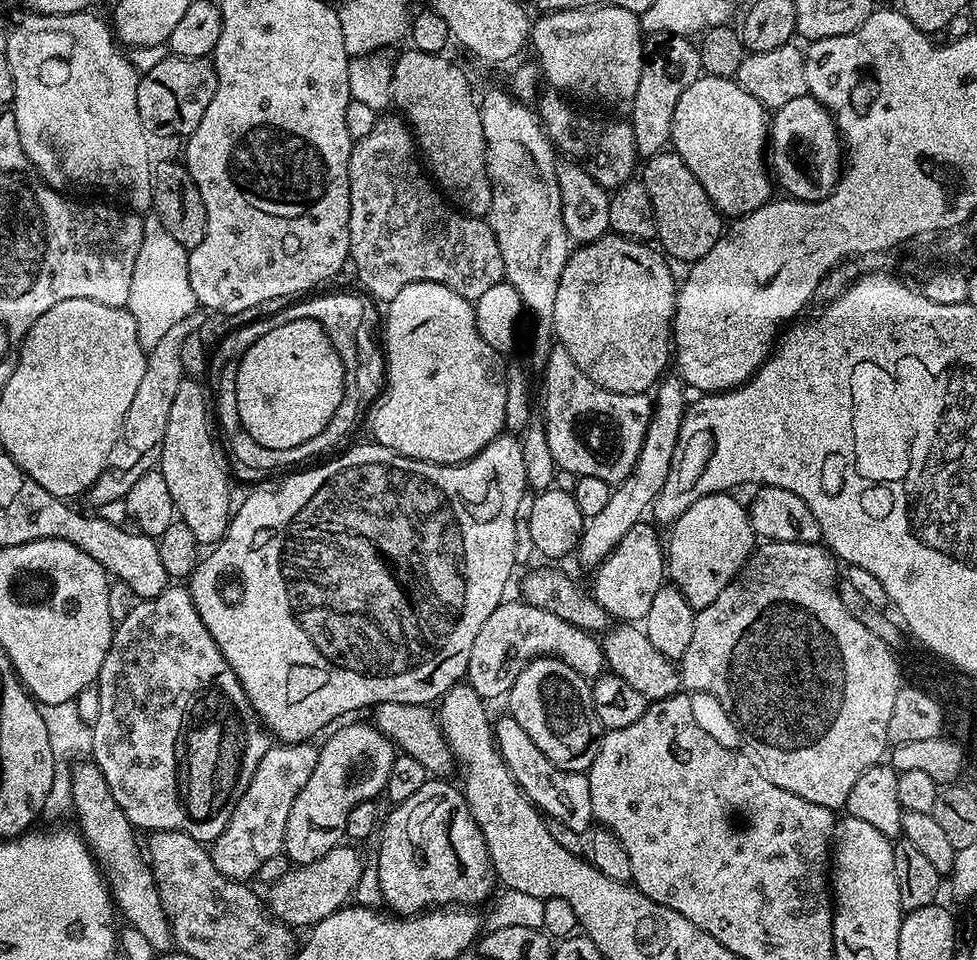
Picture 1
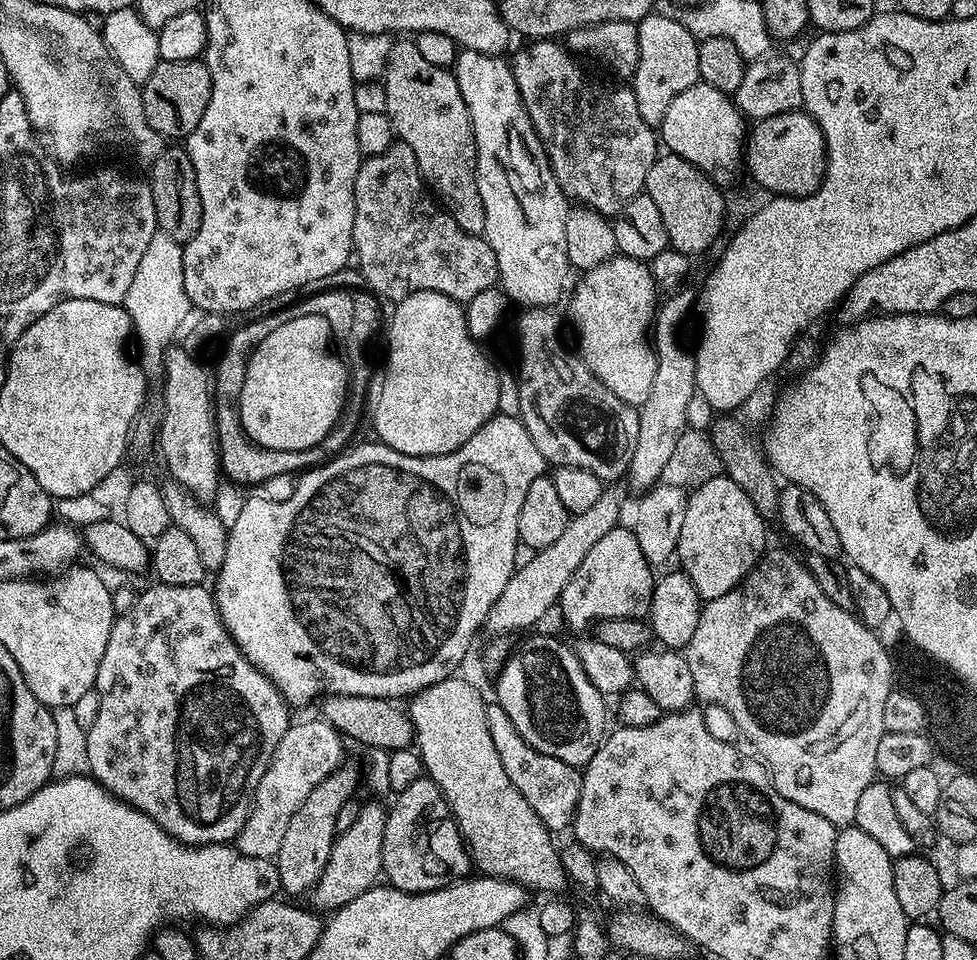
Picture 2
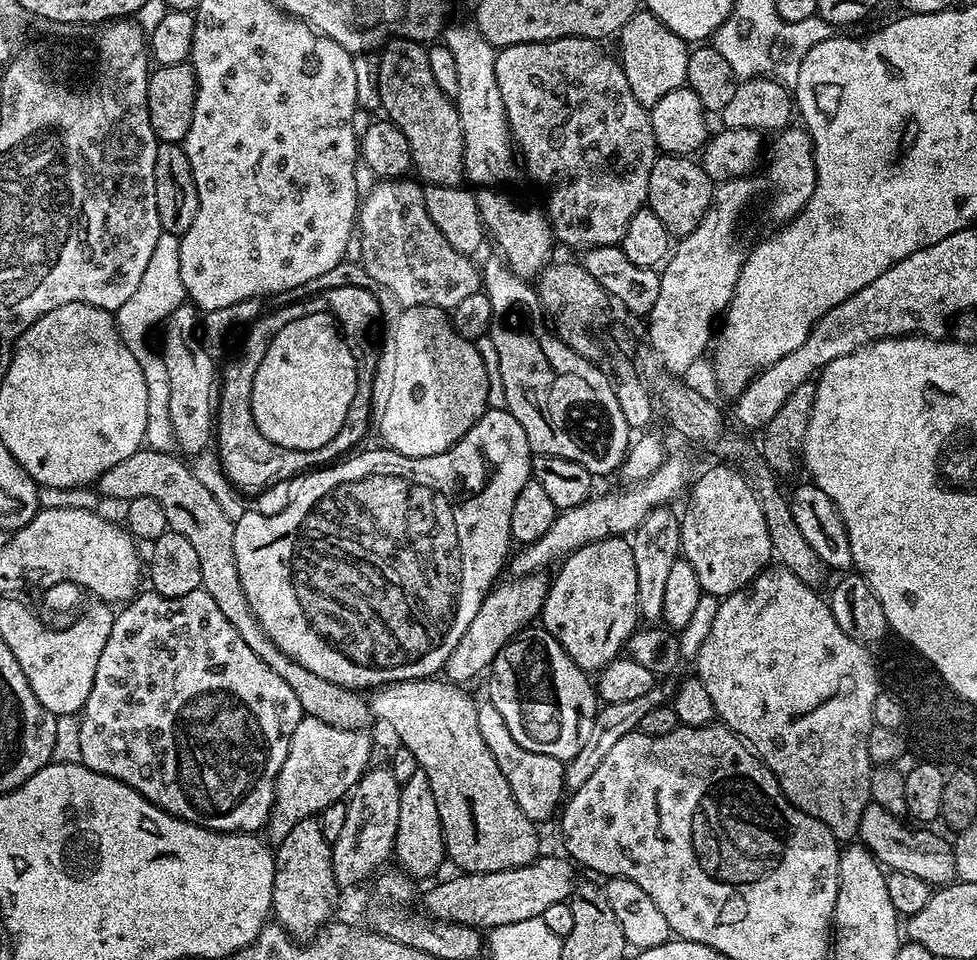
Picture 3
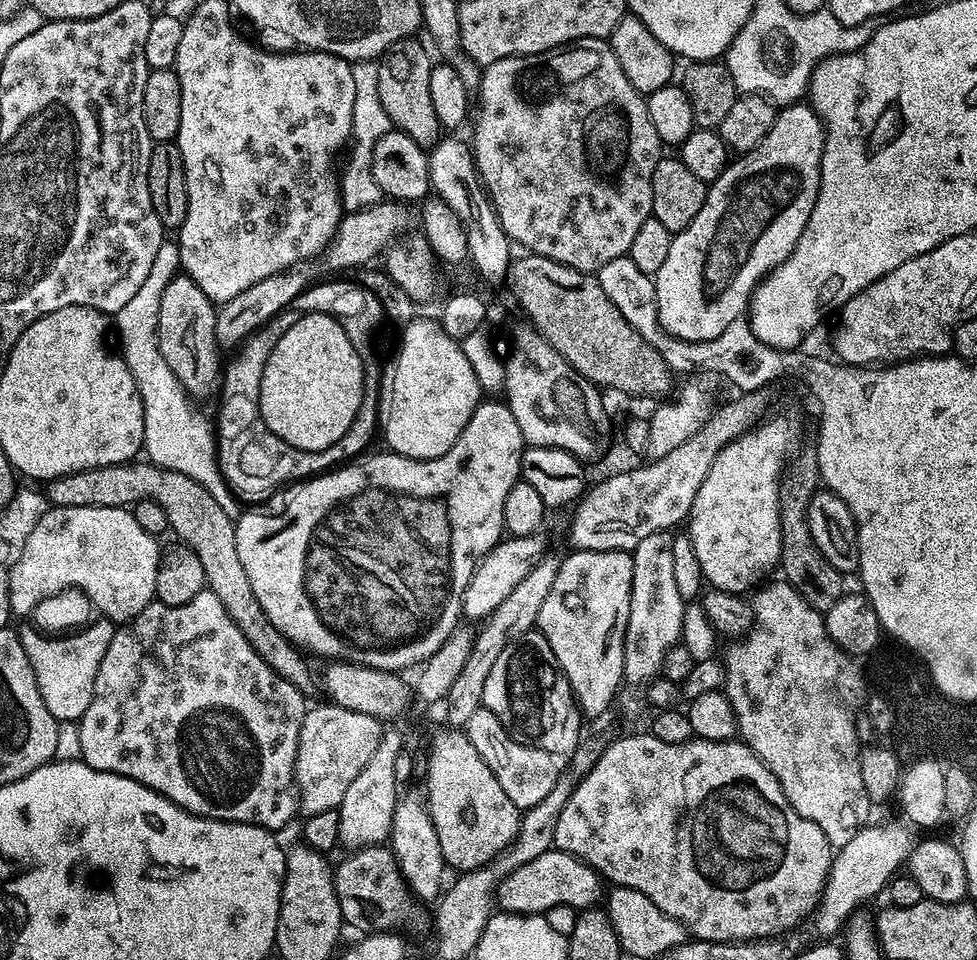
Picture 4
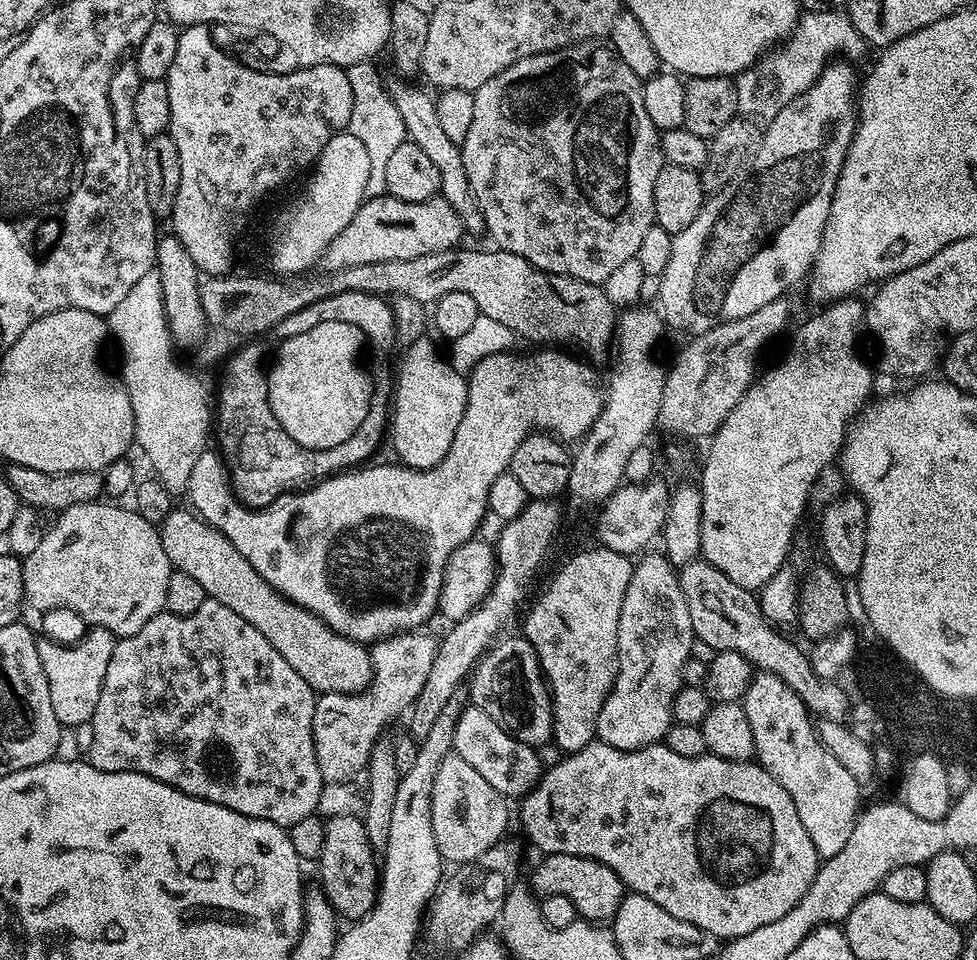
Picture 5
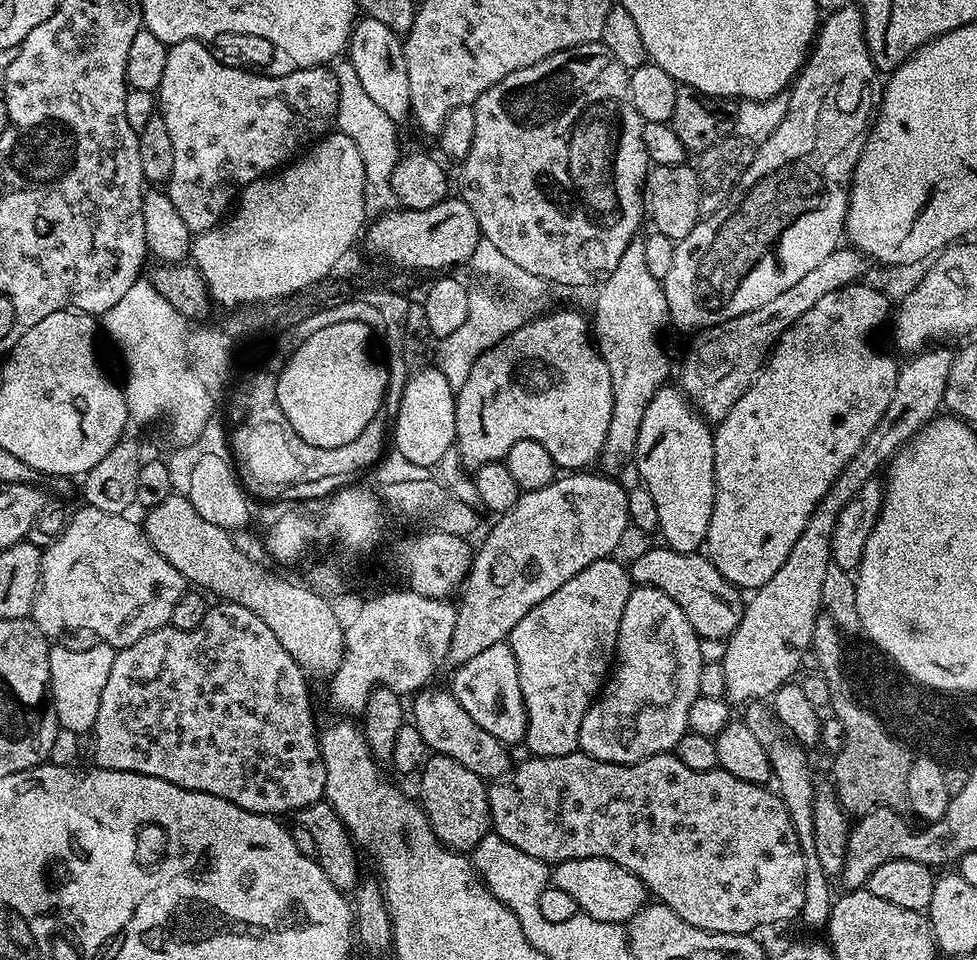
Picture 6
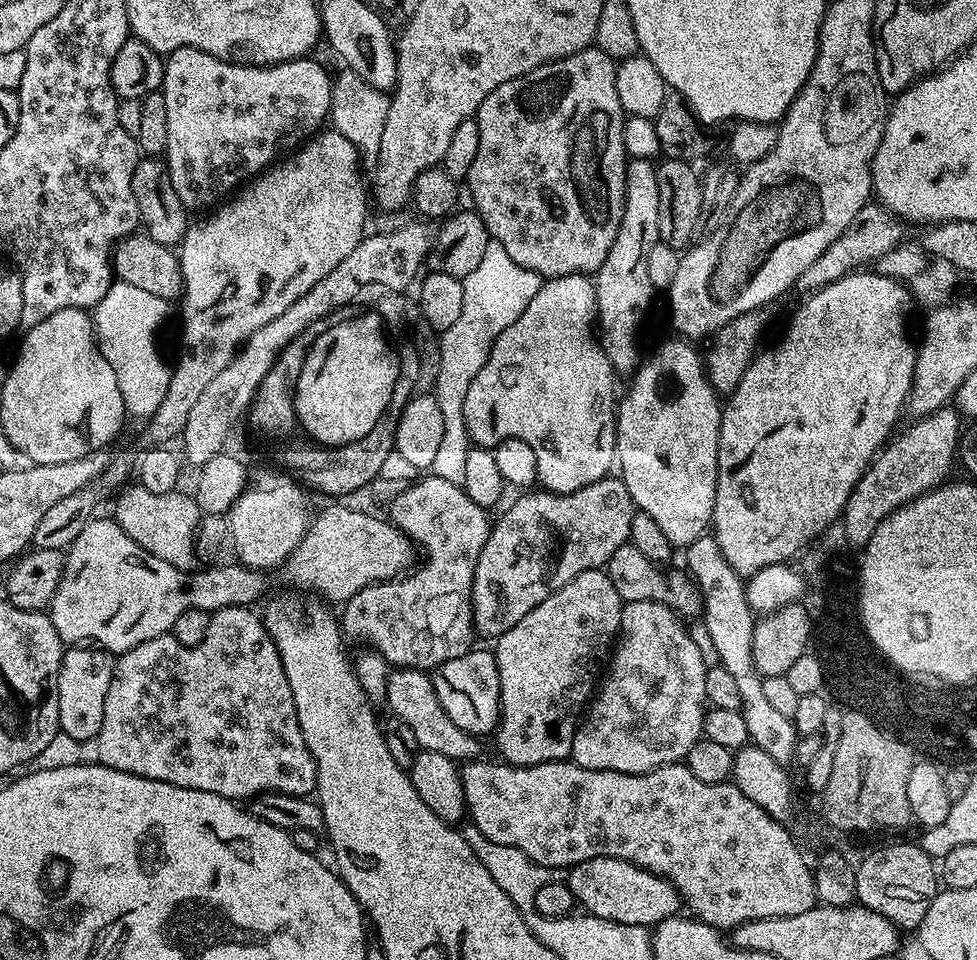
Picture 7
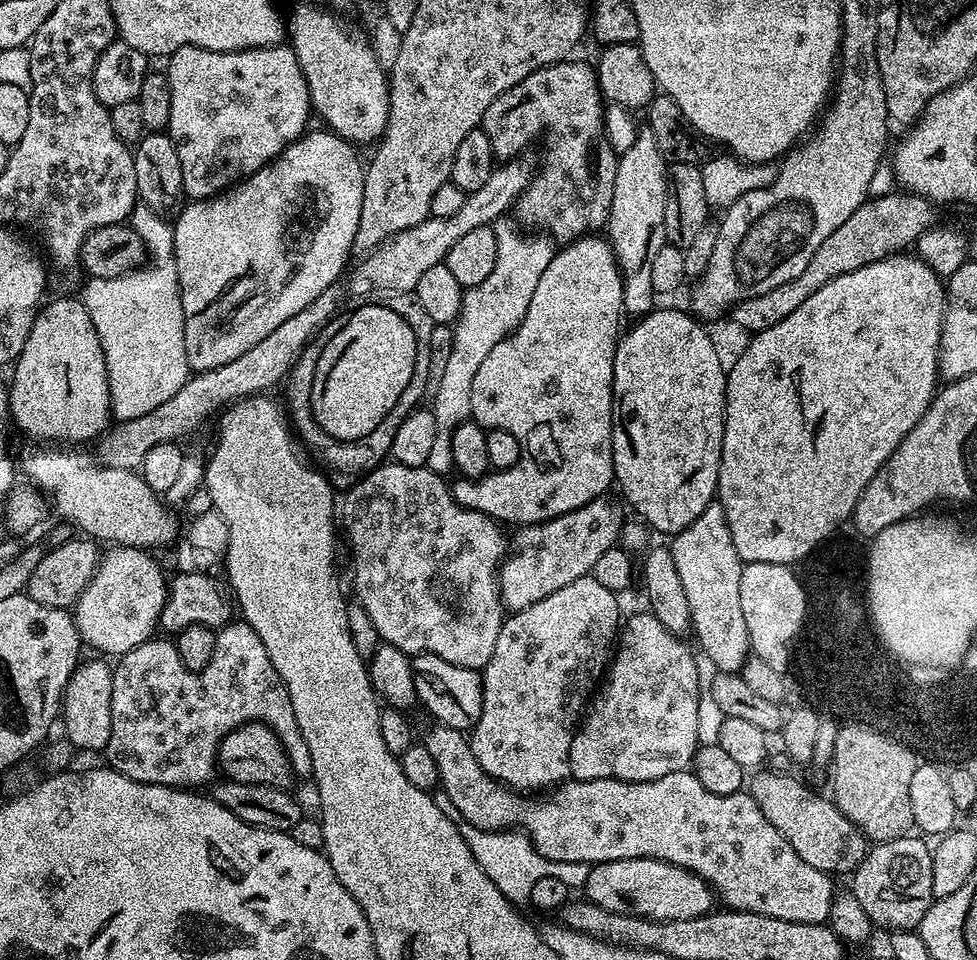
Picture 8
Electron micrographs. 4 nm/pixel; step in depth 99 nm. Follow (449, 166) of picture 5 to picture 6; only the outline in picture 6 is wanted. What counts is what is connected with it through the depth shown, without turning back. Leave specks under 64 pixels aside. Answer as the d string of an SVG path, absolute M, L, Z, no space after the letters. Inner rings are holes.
M357 19L348 40L346 58L354 66L366 95L380 107L397 126L409 123L412 115L410 106L410 73L406 71L404 40L390 26L377 20Z

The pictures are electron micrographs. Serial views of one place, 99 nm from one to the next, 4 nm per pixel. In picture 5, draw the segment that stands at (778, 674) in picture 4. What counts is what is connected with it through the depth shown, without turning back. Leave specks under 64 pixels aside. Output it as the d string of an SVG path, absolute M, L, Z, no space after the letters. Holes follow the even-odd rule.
M757 671L744 691L742 705L746 718L750 718L750 731L754 733L755 759L790 794L810 842L821 858L838 854L854 830L856 818L862 811L860 792L862 785L820 744L813 717L802 698L775 674Z

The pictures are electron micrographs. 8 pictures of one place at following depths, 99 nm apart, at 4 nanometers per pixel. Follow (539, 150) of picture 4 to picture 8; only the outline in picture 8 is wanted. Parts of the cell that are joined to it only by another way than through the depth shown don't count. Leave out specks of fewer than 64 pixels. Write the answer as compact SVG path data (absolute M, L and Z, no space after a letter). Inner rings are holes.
M571 60L552 64L549 68L539 68L522 78L522 82L506 90L506 94L490 102L482 121L484 133L490 138L492 155L500 162L521 155L527 144L534 143L543 132L552 128L552 168L541 167L537 171L531 186L516 199L514 213L521 225L529 224L524 226L547 234L556 242L578 240L581 236L599 233L607 225L610 202L614 198L614 174L618 159L618 153L610 146L604 133L606 101L600 94L596 69L591 63Z

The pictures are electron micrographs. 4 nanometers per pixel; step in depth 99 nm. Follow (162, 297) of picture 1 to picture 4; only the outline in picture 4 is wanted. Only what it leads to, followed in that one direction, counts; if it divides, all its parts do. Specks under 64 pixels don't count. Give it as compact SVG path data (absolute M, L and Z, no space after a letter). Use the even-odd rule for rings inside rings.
M166 242L158 246L158 254L154 258L154 266L150 266L150 274L142 287L122 306L122 310L115 313L114 328L120 331L120 348L126 366L130 374L134 374L134 382L138 386L138 394L143 396L142 410L144 411L144 447L145 453L151 448L164 448L164 468L167 464L188 464L192 472L200 472L202 466L214 466L217 464L217 438L210 434L210 424L200 420L200 412L195 408L193 397L174 378L174 370L166 366L166 358L160 356L160 348L156 345L156 327L158 326L158 306L162 306L162 292L166 290L166 282L181 271L180 246L176 242Z

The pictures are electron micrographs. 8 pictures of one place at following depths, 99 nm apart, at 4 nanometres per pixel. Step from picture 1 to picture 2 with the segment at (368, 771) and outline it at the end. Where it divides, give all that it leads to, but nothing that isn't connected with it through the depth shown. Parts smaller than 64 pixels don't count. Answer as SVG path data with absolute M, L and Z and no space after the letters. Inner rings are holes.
M345 762L332 775L326 777L314 790L310 790L310 798L298 806L294 818L290 818L290 826L286 826L286 834L282 838L282 846L274 858L280 888L288 898L300 898L303 894L311 893L315 888L326 862L330 858L332 842L336 839L336 819L338 810L347 800L357 795L356 783L360 780L360 772L351 762Z

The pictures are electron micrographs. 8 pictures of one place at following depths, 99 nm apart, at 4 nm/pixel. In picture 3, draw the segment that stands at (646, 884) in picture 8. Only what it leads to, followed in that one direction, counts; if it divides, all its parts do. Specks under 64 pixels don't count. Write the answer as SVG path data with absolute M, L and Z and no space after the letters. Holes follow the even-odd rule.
M541 854L526 866L510 870L455 874L425 894L423 911L446 924L465 924L481 930L540 918L549 906L554 906L554 902L567 901L574 887L573 865L560 856Z

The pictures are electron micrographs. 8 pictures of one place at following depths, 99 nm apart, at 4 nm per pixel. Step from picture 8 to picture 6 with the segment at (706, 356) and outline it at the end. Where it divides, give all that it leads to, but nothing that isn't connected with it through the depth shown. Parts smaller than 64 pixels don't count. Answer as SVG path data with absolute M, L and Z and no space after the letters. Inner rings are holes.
M679 387L659 388L642 414L642 426L638 426L638 442L634 467L640 475L640 483L650 490L654 506L658 506L659 535L664 535L663 543L676 552L697 552L705 547L710 530L710 514L714 510L716 479L714 478L714 432L709 421L696 411L691 400Z

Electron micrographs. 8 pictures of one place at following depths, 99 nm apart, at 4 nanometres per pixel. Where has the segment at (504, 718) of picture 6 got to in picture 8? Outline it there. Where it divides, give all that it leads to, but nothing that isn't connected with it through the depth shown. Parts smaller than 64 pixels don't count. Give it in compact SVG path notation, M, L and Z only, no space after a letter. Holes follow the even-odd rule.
M421 652L411 657L412 677L416 699L426 711L432 715L431 719L438 724L445 724L457 728L462 733L467 733L478 722L482 714L482 694L484 693L484 678L477 669L466 666L454 666L454 662L446 662L446 658L435 656L429 652Z

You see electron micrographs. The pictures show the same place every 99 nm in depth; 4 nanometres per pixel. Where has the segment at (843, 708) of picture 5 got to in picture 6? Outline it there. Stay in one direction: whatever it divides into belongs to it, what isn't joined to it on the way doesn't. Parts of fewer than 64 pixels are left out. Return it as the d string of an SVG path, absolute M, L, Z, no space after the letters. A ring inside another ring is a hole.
M667 546L659 547L642 553L632 564L629 563L629 576L633 583L662 589L669 594L682 607L682 612L700 639L728 639L741 624L741 614L744 613L745 603L741 591L725 579L707 555L700 552L676 552Z

